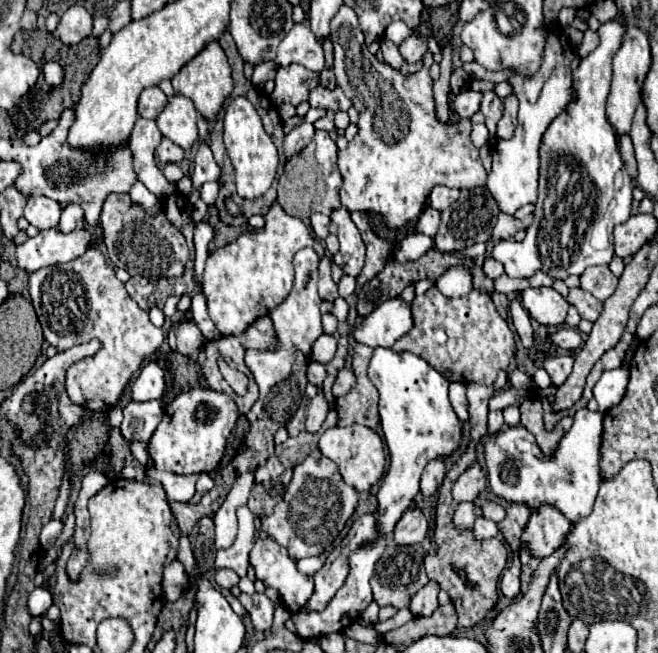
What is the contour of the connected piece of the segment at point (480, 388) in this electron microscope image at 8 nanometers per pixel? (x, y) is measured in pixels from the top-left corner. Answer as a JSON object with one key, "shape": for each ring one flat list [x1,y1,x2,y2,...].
{"shape":[[468,385,468,403,470,403,470,425,472,425,472,441,478,441,488,435,486,419,488,419,488,401,494,395,494,387,486,385]]}

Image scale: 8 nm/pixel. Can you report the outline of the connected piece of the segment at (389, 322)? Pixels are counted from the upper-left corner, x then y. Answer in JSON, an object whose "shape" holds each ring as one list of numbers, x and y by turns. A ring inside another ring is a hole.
{"shape":[[388,299,380,307,376,307,364,321,354,329,354,339,372,349,384,347,390,349,400,337,404,337,412,329,410,305,404,301]]}

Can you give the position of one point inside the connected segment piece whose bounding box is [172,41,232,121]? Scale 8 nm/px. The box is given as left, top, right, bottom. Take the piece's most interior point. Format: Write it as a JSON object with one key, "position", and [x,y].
{"position":[206,79]}

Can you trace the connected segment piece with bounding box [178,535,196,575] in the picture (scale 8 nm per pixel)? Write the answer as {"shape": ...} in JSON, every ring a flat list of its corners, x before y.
{"shape":[[186,535,180,537,180,549,178,549,178,561,186,567,186,571,190,575,194,575,194,557,192,557,192,547,190,547,190,541]]}

